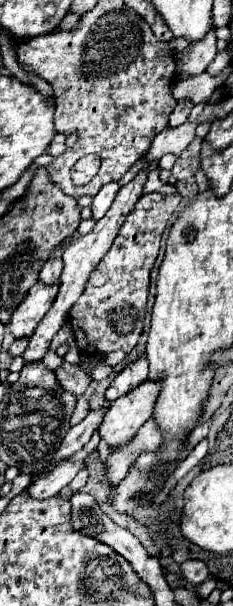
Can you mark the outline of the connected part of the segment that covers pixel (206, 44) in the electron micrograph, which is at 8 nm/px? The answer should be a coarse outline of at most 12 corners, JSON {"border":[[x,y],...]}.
{"border":[[213,30],[177,56],[179,78],[205,72],[217,54]]}

